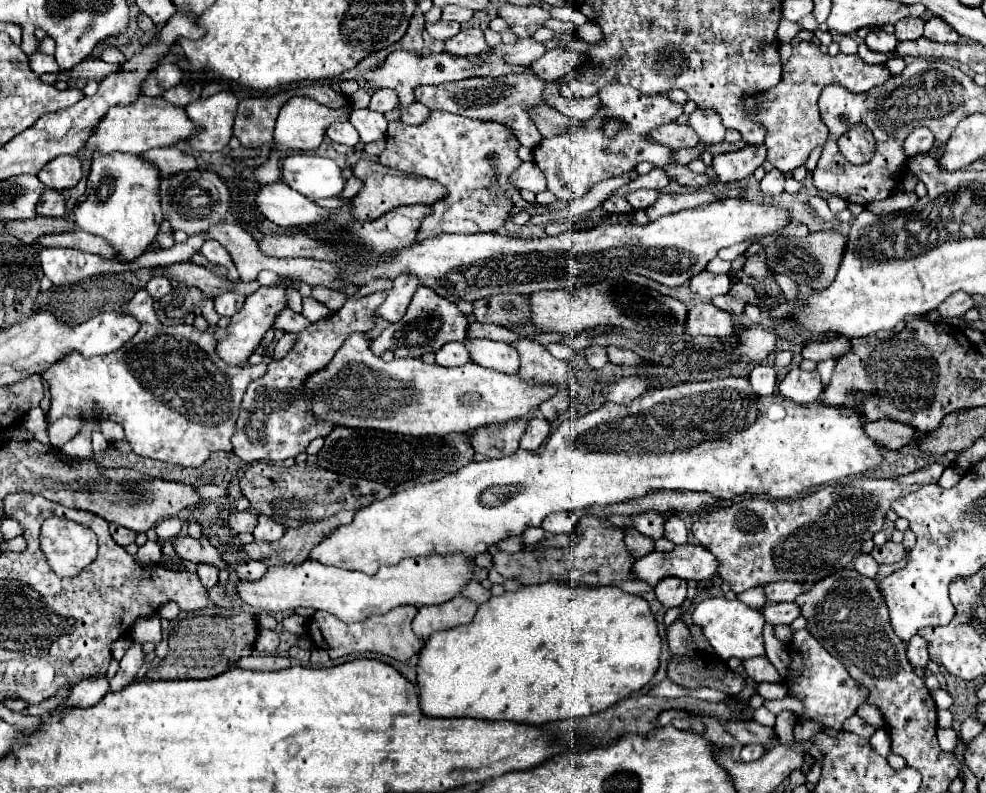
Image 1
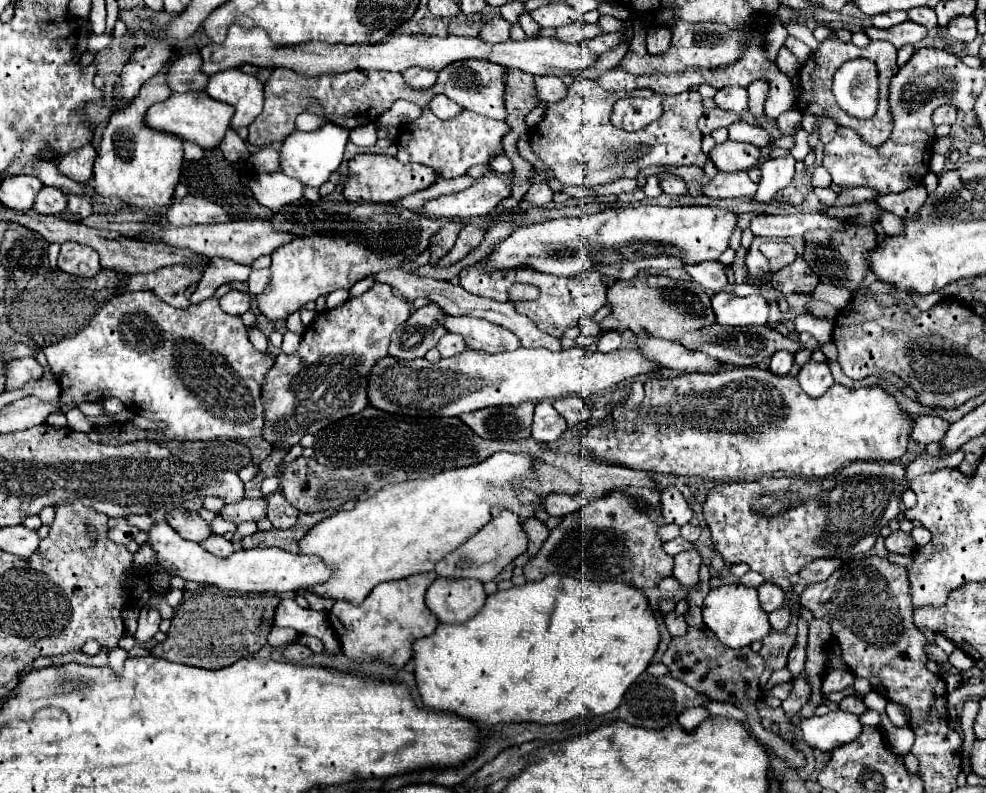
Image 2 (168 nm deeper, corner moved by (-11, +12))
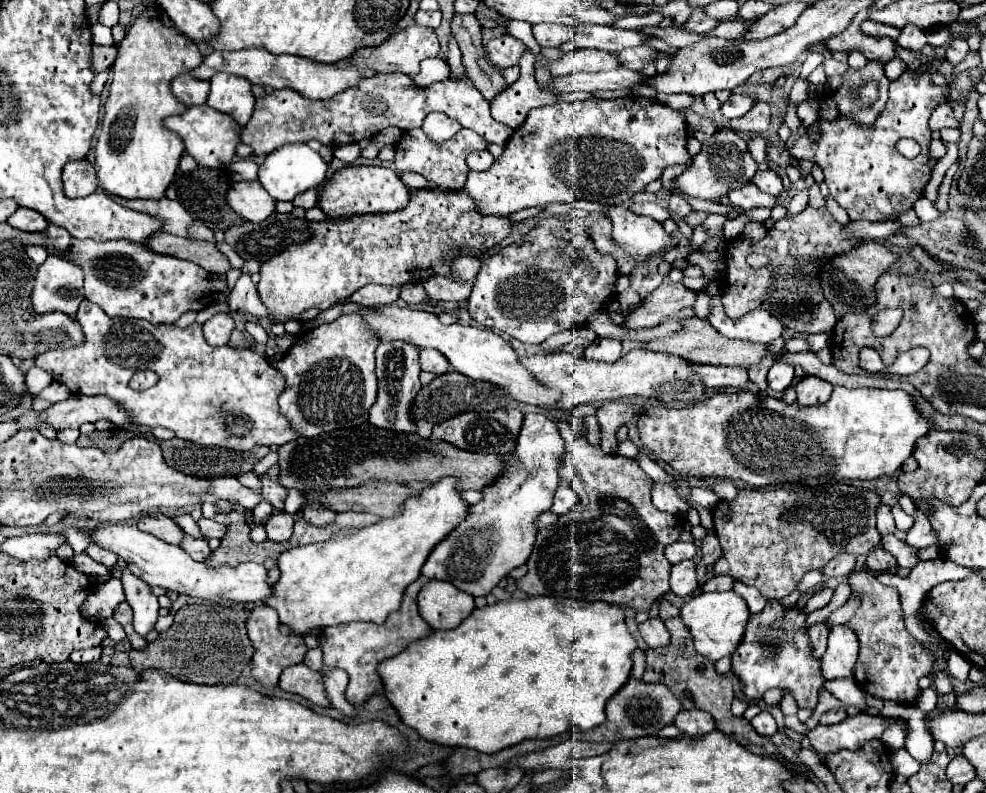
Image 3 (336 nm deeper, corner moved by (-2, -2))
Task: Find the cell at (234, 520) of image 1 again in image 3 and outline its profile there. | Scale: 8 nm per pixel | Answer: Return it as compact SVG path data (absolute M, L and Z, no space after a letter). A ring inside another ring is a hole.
M202 517L202 519L198 521L198 527L200 527L200 531L202 531L204 539L212 539L212 537L222 539L222 537L224 537L224 533L226 533L226 525L216 523L214 519L206 519L206 517Z

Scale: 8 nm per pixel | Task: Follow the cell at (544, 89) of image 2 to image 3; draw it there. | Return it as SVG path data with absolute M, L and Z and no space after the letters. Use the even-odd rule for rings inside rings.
M528 51L522 61L520 61L520 69L522 75L520 79L500 91L492 101L490 101L490 109L492 109L492 117L502 123L508 125L512 129L520 127L522 121L526 119L530 109L542 107L542 105L550 105L556 101L554 95L548 95L546 91L542 91L534 79L534 53Z

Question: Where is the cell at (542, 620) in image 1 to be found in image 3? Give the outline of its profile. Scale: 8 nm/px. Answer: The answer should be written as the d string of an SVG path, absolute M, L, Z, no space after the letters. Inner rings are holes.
M528 597L524 601L508 599L508 601L498 601L494 605L486 605L482 609L474 609L470 617L466 617L456 629L432 631L430 635L426 635L426 639L418 639L418 643L412 643L406 651L394 655L394 659L386 659L386 663L378 667L378 673L382 675L382 683L386 683L386 693L384 693L386 699L394 705L402 723L414 729L420 737L436 745L468 747L468 749L476 749L480 753L492 755L524 739L548 739L548 737L564 733L568 727L578 727L580 731L588 731L590 727L600 725L606 719L606 713L604 713L606 701L630 677L630 669L632 669L630 653L634 649L636 649L636 641L626 629L624 611L620 607L614 607L610 603L592 603L588 607L582 607L582 605L576 605L572 599L560 601L560 605L556 605L554 597Z

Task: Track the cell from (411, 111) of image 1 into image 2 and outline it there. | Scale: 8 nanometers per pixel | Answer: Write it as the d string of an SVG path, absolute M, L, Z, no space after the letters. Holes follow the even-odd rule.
M435 95L433 99L431 99L431 103L429 103L429 109L439 117L439 119L451 119L451 117L455 117L459 111L461 111L461 107L457 105L457 103L453 103L449 97L445 97L445 95Z

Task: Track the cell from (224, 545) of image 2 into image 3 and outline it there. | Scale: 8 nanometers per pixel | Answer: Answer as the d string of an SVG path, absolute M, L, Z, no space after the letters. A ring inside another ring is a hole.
M184 535L182 537L182 543L180 547L194 559L194 561L204 561L212 549L208 547L208 541L206 539L196 539L196 537L190 537L190 535Z

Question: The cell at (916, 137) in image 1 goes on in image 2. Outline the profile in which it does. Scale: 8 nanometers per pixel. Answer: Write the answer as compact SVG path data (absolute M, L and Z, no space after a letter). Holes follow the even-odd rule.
M943 105L943 107L939 107L935 113L933 113L933 125L935 127L939 127L939 125L943 125L943 123L949 123L949 125L953 125L955 123L955 113L957 113L957 109L951 105Z

